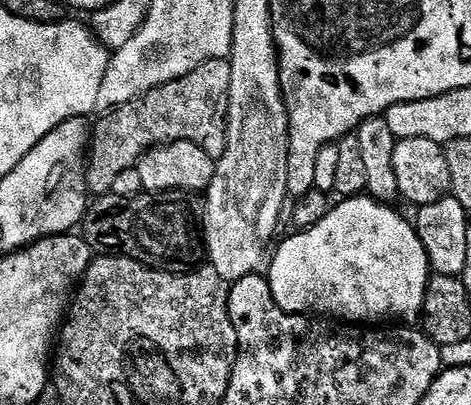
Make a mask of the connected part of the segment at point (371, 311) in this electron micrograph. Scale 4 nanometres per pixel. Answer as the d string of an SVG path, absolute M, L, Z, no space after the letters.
M370 195L348 197L332 207L321 223L292 232L292 237L280 243L271 261L271 270L265 273L276 303L286 313L326 315L343 323L418 322L429 280L427 252L414 224L391 208L395 207Z

